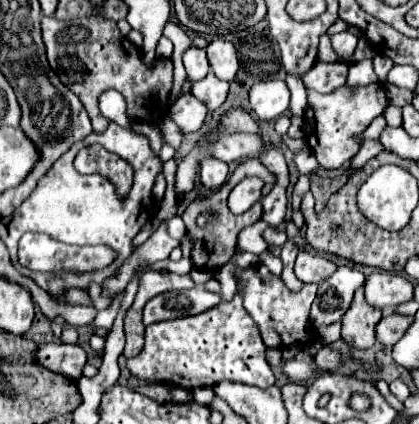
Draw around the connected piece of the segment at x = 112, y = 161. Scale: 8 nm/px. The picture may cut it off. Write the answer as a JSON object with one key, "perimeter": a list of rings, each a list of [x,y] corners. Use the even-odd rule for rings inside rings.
{"perimeter":[[[91,145],[81,149],[75,160],[74,167],[81,174],[100,174],[112,180],[116,192],[126,196],[132,184],[132,166],[100,145]]]}

